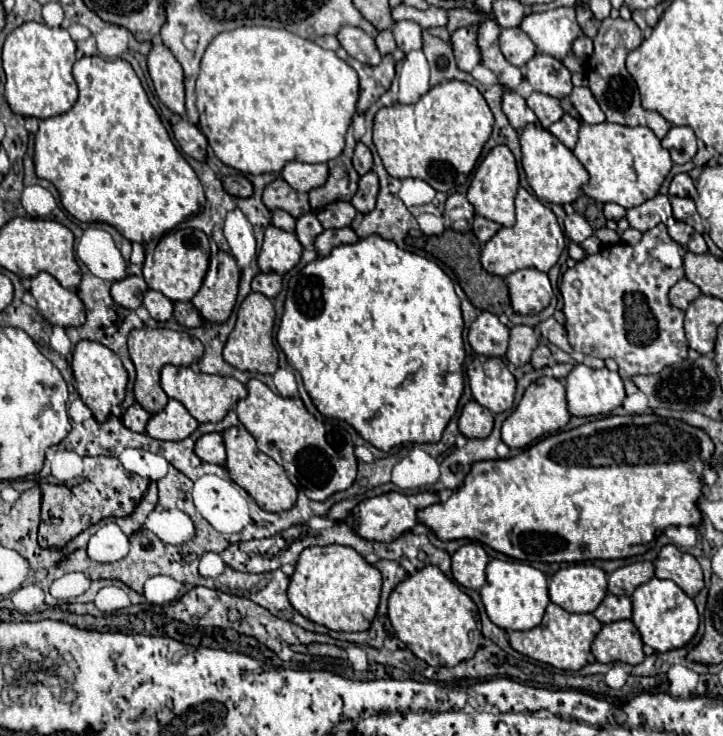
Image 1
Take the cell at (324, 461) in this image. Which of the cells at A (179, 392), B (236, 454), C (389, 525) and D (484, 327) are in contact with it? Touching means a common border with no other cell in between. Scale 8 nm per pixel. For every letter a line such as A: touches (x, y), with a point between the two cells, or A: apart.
A: touches (242, 398)
B: touches (269, 457)
C: apart
D: apart

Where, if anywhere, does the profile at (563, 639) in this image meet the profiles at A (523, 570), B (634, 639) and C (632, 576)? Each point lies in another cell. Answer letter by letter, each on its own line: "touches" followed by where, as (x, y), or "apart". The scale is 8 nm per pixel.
A: touches (534, 626)
B: touches (593, 640)
C: apart

